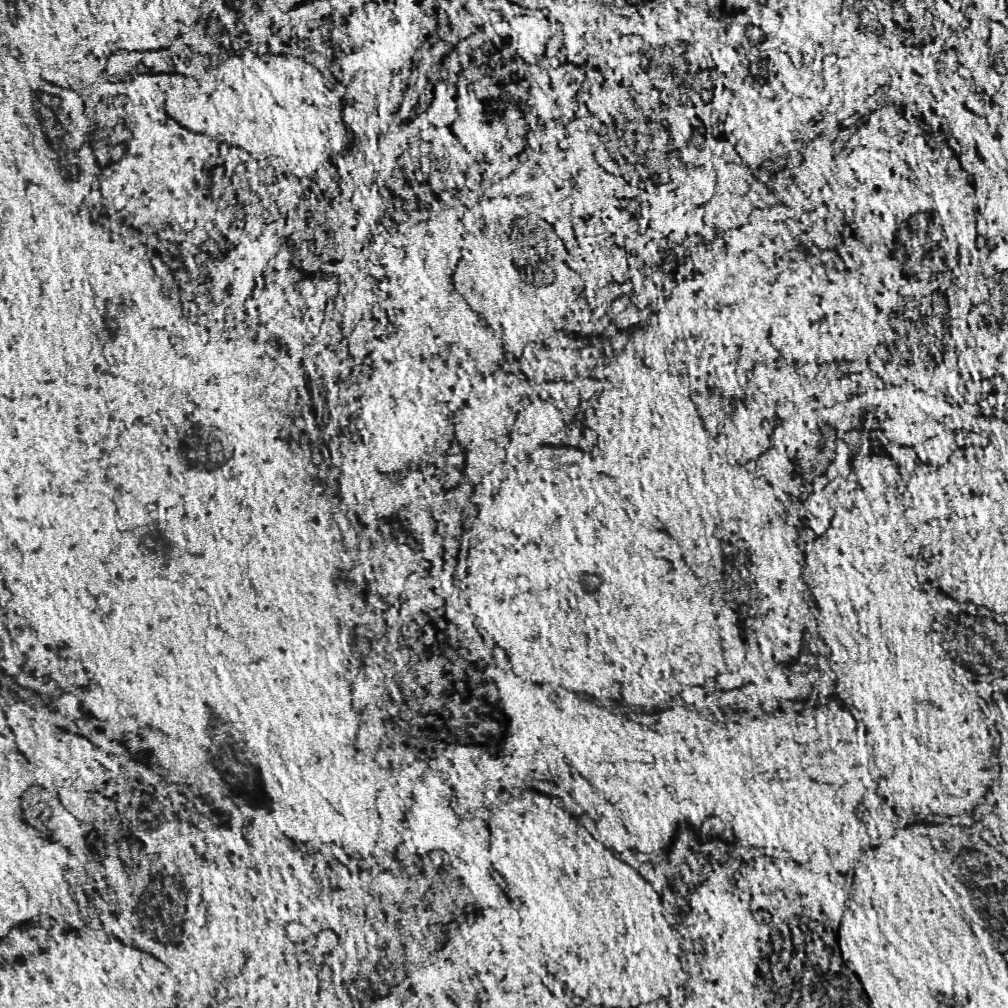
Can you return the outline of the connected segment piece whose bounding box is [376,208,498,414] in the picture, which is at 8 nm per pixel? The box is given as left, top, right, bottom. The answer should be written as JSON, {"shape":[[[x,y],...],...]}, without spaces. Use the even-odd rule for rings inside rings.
{"shape":[[[448,208],[438,212],[426,222],[420,222],[410,230],[410,244],[406,250],[406,258],[400,268],[400,276],[396,280],[386,280],[380,284],[380,310],[376,312],[378,326],[382,328],[382,348],[380,356],[384,360],[398,358],[416,358],[426,360],[438,378],[438,400],[448,408],[450,414],[458,412],[472,386],[486,374],[496,370],[498,362],[498,344],[492,336],[492,330],[478,320],[478,314],[466,304],[464,296],[460,296],[452,284],[452,276],[456,272],[456,264],[460,262],[462,248],[462,224],[456,210]]]}

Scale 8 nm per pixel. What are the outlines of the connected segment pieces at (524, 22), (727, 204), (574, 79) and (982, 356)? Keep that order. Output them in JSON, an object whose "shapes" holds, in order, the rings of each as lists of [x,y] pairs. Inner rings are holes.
{"shapes":[[[[532,10],[510,20],[510,38],[516,46],[516,54],[526,64],[536,64],[542,58],[544,42],[554,34],[548,20]]],[[[714,194],[704,210],[704,224],[716,230],[730,230],[744,226],[752,204],[746,196],[738,194]]],[[[558,64],[554,70],[548,72],[550,88],[556,96],[558,104],[566,104],[574,98],[580,84],[584,82],[584,72],[572,64]]],[[[968,344],[958,356],[958,374],[964,380],[990,378],[996,374],[996,366],[998,366],[998,356],[974,344]]]]}

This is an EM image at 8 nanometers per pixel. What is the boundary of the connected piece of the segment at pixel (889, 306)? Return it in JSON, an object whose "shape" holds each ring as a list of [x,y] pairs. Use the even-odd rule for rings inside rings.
{"shape":[[[882,290],[882,292],[876,296],[876,306],[878,306],[882,312],[890,312],[890,310],[894,310],[898,304],[900,304],[900,296],[898,296],[896,292]]]}

